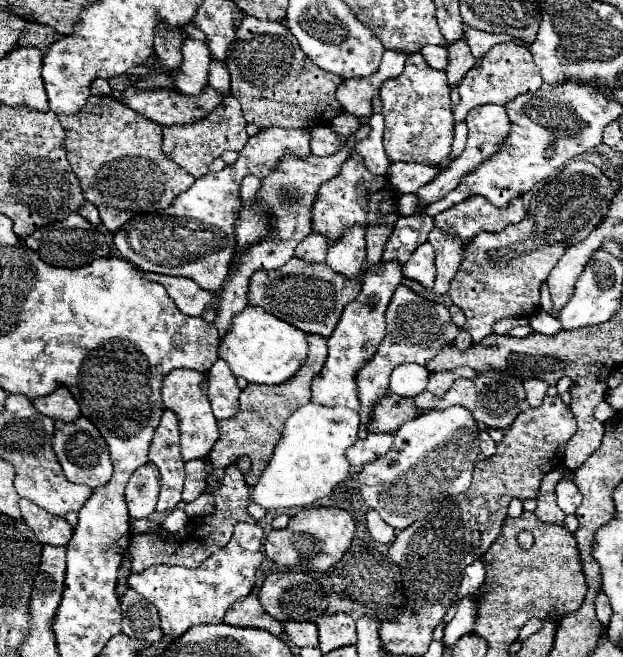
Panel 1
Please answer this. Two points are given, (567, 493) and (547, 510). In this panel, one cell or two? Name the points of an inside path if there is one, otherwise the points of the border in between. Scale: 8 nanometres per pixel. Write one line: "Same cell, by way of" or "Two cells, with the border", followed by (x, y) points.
Two cells, with the border (563, 478), (558, 483), (555, 492), (557, 495), (558, 507), (560, 507), (560, 509), (562, 509), (562, 511), (564, 511), (566, 515)

